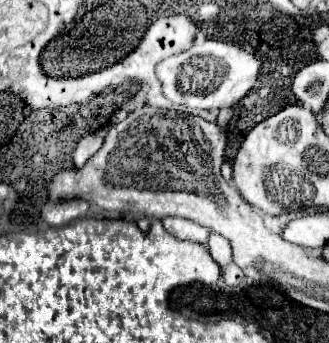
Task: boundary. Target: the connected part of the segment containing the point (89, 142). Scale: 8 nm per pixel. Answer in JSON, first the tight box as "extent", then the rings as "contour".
{"extent":[74,128,108,168],"contour":[[[102,128],[102,130],[94,132],[94,134],[88,134],[88,136],[80,138],[80,142],[78,142],[76,150],[74,150],[74,164],[76,164],[78,168],[84,166],[84,162],[102,146],[102,140],[104,140],[106,130],[108,130],[108,128]]]}

